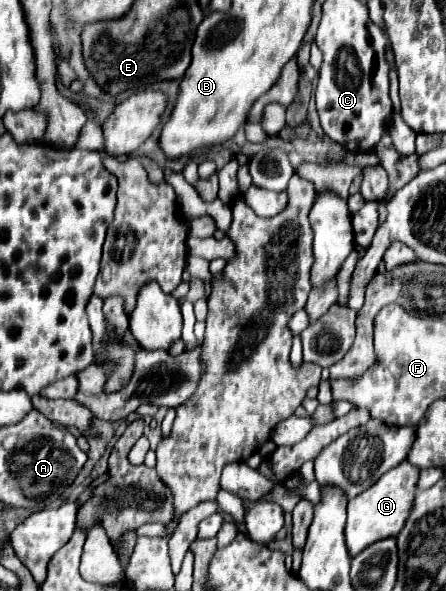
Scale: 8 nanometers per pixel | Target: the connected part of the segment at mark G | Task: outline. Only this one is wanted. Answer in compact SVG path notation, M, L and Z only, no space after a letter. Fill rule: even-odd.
M402 461L400 465L384 473L370 489L366 489L354 499L348 499L348 521L344 537L350 557L356 557L362 549L372 545L374 541L396 537L400 533L412 509L412 501L416 495L416 481L418 481L418 469L412 467L408 461Z

